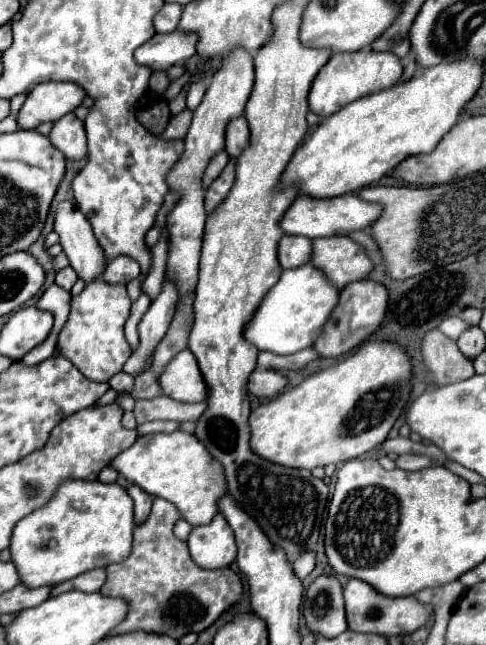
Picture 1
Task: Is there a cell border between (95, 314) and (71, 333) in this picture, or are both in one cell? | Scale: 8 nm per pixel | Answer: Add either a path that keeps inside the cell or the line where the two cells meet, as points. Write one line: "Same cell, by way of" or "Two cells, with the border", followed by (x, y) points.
Same cell, by way of (89, 332)

